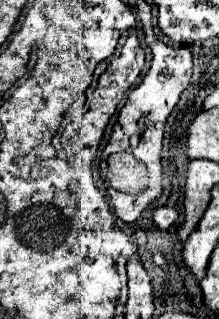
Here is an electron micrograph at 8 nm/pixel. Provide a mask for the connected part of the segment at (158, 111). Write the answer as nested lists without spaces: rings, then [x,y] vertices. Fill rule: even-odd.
[[[148,18],[144,24],[144,34],[146,34],[146,44],[152,50],[152,66],[148,70],[148,74],[142,78],[142,84],[136,86],[130,94],[128,100],[124,104],[124,108],[118,114],[118,122],[112,126],[112,134],[102,150],[101,161],[107,161],[110,154],[117,152],[130,152],[134,154],[140,162],[144,162],[148,166],[148,174],[150,174],[150,184],[144,192],[136,194],[136,196],[128,196],[123,192],[118,192],[112,187],[108,187],[109,199],[110,194],[118,194],[118,200],[110,200],[113,204],[114,212],[120,220],[124,222],[134,222],[142,210],[154,202],[158,198],[158,194],[162,192],[162,138],[164,138],[164,120],[168,118],[168,114],[172,112],[172,108],[176,106],[180,94],[188,88],[190,84],[190,76],[192,76],[192,54],[190,50],[174,50],[168,48],[162,40],[156,38],[154,28],[150,26]]]

